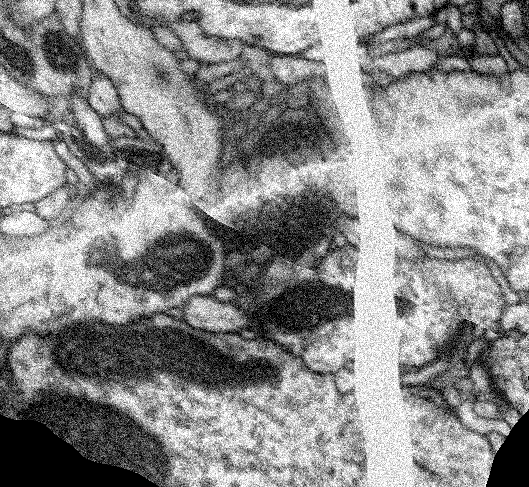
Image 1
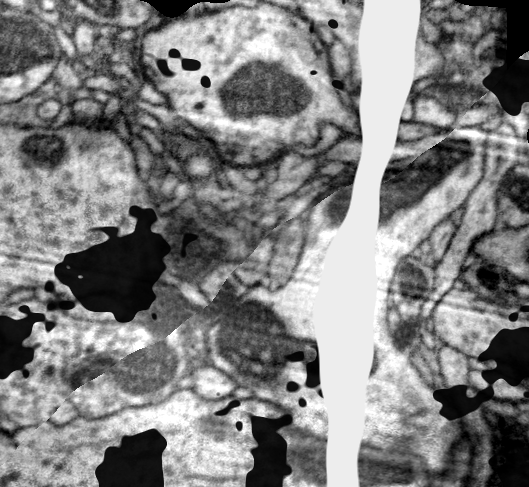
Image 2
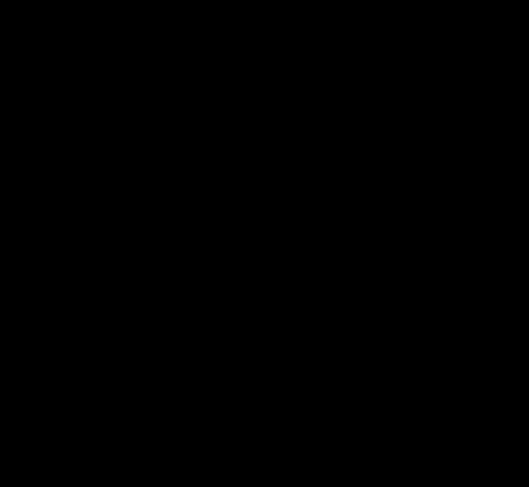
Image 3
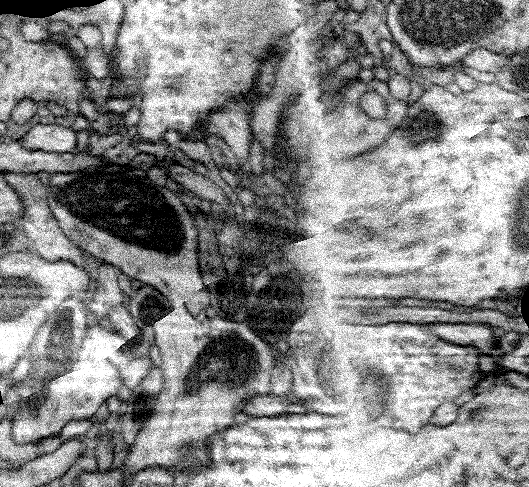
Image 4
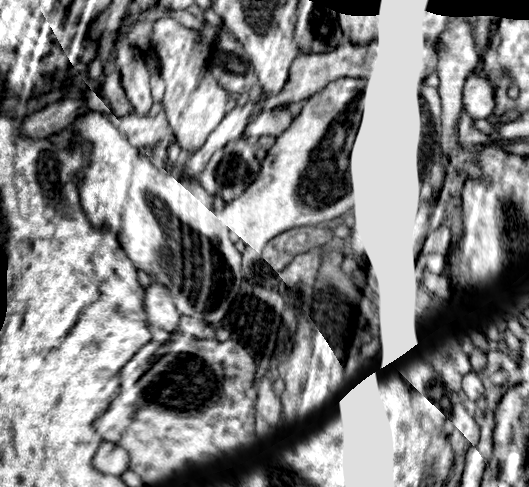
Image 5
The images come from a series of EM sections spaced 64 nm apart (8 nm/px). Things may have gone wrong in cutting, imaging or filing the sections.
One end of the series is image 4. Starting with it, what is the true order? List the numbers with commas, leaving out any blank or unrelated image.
4, 5, 2, 1

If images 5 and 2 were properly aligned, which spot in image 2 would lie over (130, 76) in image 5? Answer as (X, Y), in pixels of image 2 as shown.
(516, 390)

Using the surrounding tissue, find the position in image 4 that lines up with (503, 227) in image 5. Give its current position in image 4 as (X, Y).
(156, 100)

